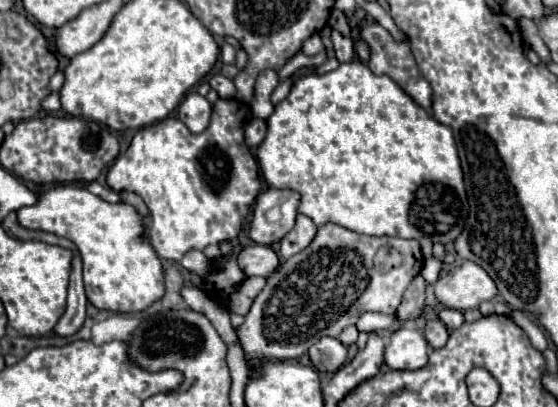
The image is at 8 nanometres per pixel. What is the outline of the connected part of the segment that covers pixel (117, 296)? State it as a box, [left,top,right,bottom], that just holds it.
[17,184,165,312]

